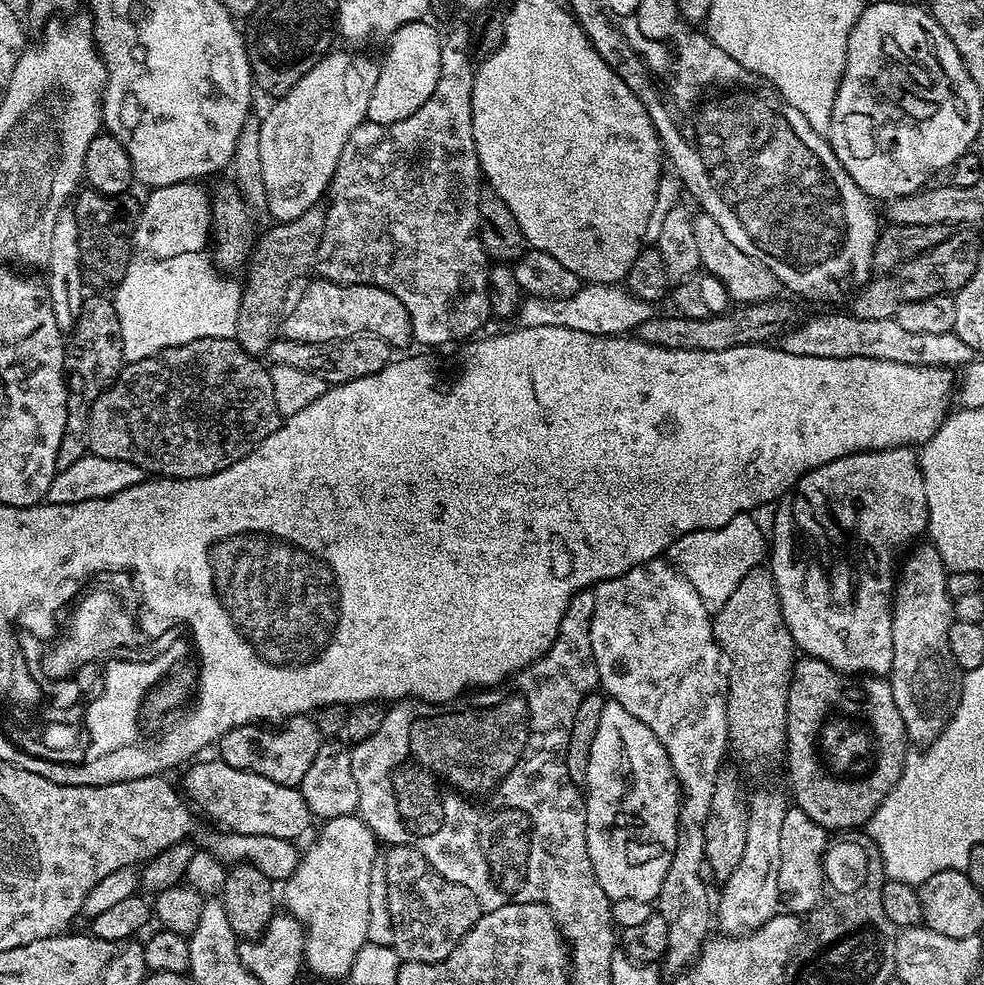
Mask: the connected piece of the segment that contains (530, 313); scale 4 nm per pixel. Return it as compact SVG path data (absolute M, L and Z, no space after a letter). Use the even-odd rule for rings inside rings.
M584 284L572 296L567 296L564 300L537 300L528 298L519 305L518 316L524 320L523 327L530 326L566 326L570 330L582 330L586 334L595 336L618 336L628 334L639 329L642 322L646 322L654 315L653 305L647 304L642 298L633 296L627 287L620 284Z

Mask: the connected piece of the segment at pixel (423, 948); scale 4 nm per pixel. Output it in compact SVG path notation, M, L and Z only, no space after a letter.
M391 845L386 851L385 858L384 855L382 858L382 871L393 932L392 948L402 962L433 964L444 961L483 915L484 909L466 886L442 878L420 851L408 845Z

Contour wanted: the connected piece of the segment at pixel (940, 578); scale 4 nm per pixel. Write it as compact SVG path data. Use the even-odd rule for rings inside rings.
M928 542L915 548L907 553L908 561L906 556L894 584L894 658L890 683L907 739L916 743L913 745L927 746L947 726L958 699L958 669L948 641L948 631L954 619L954 601L948 593L949 571L944 567L938 550Z

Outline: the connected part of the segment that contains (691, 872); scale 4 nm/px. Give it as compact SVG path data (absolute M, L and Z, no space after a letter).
M657 558L634 566L626 574L618 578L610 578L595 585L594 588L594 614L590 622L590 650L594 650L594 662L598 670L600 679L599 687L606 693L608 700L617 700L638 722L650 726L650 730L658 738L670 758L672 772L676 776L676 783L680 786L680 833L676 843L676 853L670 862L670 870L666 870L666 878L662 882L662 890L658 897L658 915L666 918L668 923L668 949L664 951L663 967L684 968L695 961L700 955L700 949L705 940L709 939L710 931L708 927L714 924L714 904L708 901L708 888L704 885L704 880L700 877L700 868L705 867L704 863L704 823L706 822L706 813L710 811L710 794L714 794L714 782L718 778L720 769L725 763L724 752L729 751L728 746L728 719L726 718L726 672L722 667L722 653L720 645L716 643L716 635L712 633L713 617L710 615L707 606L698 598L698 590L690 586L690 582L684 577L677 568L672 567L667 559Z

